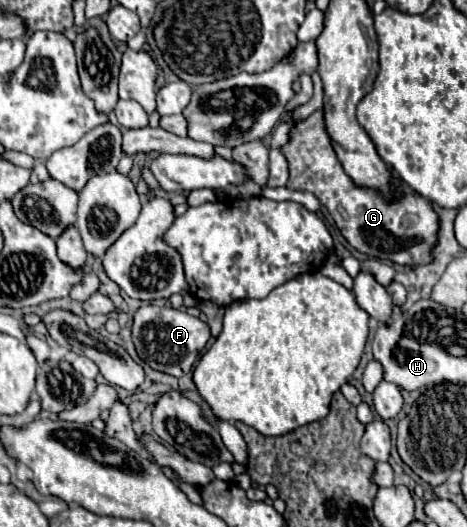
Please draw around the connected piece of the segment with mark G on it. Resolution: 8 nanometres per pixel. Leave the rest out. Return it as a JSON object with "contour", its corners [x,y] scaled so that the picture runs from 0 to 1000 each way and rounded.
{"contour":[[[687,207],[623,241],[619,268],[602,279],[602,290],[610,294],[619,313],[615,359],[670,366],[700,393],[743,461],[769,480],[872,507],[914,503],[927,495],[927,472],[936,469],[940,412],[923,385],[910,374],[872,362],[842,324],[837,347],[854,374],[833,378],[820,362],[794,355],[764,355],[756,340],[734,324],[709,279]]]}

